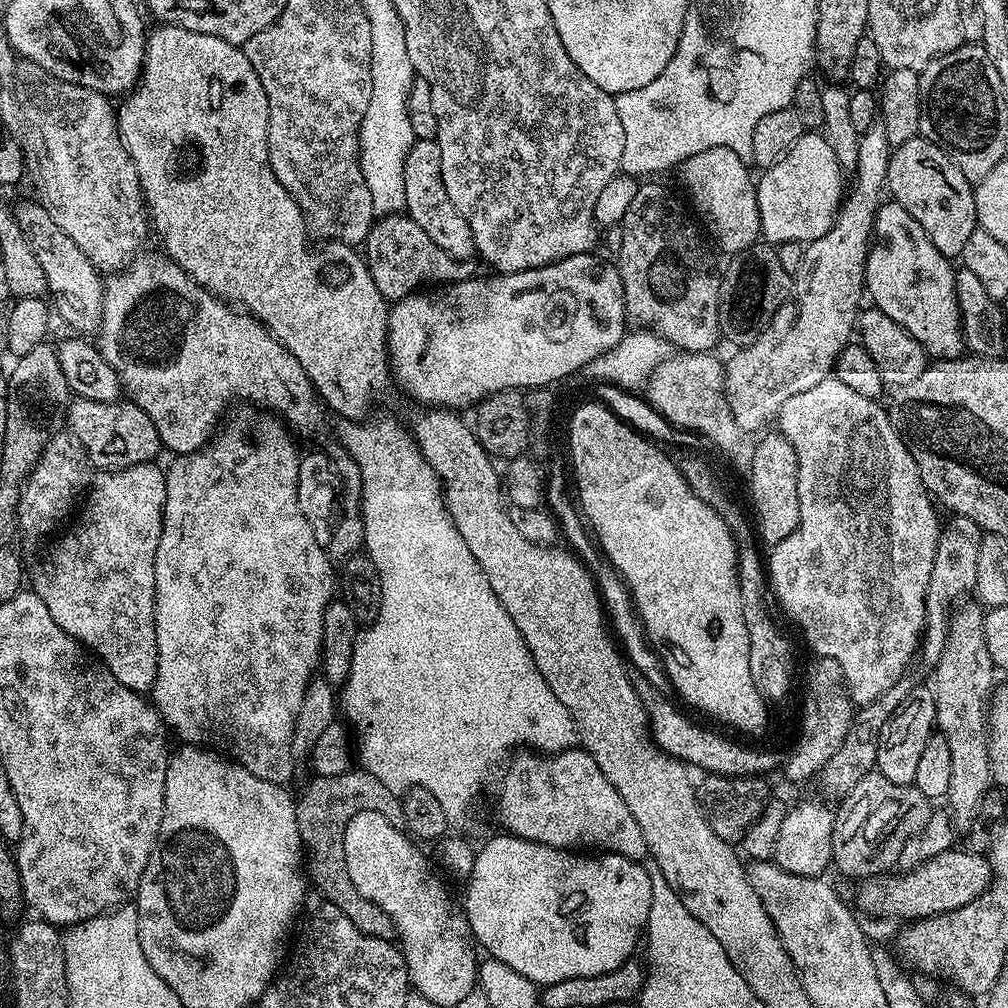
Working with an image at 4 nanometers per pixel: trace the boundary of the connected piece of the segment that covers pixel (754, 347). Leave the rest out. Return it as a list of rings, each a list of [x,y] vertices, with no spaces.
[[[877,122],[860,137],[858,166],[851,173],[850,187],[834,226],[803,249],[800,269],[794,272],[796,321],[792,329],[781,340],[761,338],[741,347],[737,351],[740,353],[732,361],[727,361],[724,392],[728,396],[734,422],[738,422],[741,430],[759,433],[767,429],[767,424],[779,417],[789,398],[829,379],[838,354],[853,339],[862,308],[860,296],[862,300],[866,292],[864,264],[868,260],[876,212],[882,203],[880,191],[883,193],[888,183],[889,155],[890,145],[884,127]]]

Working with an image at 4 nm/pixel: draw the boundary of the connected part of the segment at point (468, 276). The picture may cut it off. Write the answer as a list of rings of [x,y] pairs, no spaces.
[[[406,214],[385,216],[377,219],[368,232],[366,241],[366,263],[374,286],[389,302],[395,302],[407,296],[419,293],[423,284],[443,286],[457,284],[460,280],[471,280],[477,275],[477,261],[459,260],[446,250],[441,250],[433,240]]]

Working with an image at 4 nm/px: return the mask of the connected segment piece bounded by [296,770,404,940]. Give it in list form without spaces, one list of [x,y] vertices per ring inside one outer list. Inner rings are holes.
[[[349,770],[333,776],[313,775],[311,779],[304,793],[296,800],[298,834],[304,846],[306,876],[311,887],[313,884],[327,903],[338,906],[338,910],[342,910],[342,914],[346,914],[346,918],[350,918],[350,922],[362,930],[362,934],[370,934],[379,940],[392,940],[396,936],[396,927],[390,914],[386,914],[386,910],[374,902],[362,898],[362,894],[358,894],[358,886],[350,882],[350,870],[346,870],[344,835],[354,814],[377,812],[393,822],[403,821],[404,805],[401,797],[382,786],[374,774],[363,770]]]

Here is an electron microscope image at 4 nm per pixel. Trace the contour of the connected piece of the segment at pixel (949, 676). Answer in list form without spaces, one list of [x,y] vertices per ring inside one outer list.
[[[961,603],[948,617],[946,646],[942,650],[942,658],[931,669],[932,681],[930,681],[936,707],[936,728],[939,735],[946,738],[946,746],[950,746],[950,790],[946,803],[949,804],[947,807],[950,809],[950,819],[953,825],[957,829],[964,828],[963,830],[971,829],[984,795],[993,787],[990,758],[988,757],[988,701],[994,691],[994,683],[992,684],[994,665],[990,658],[990,650],[986,646],[985,609],[979,603],[968,603]]]

